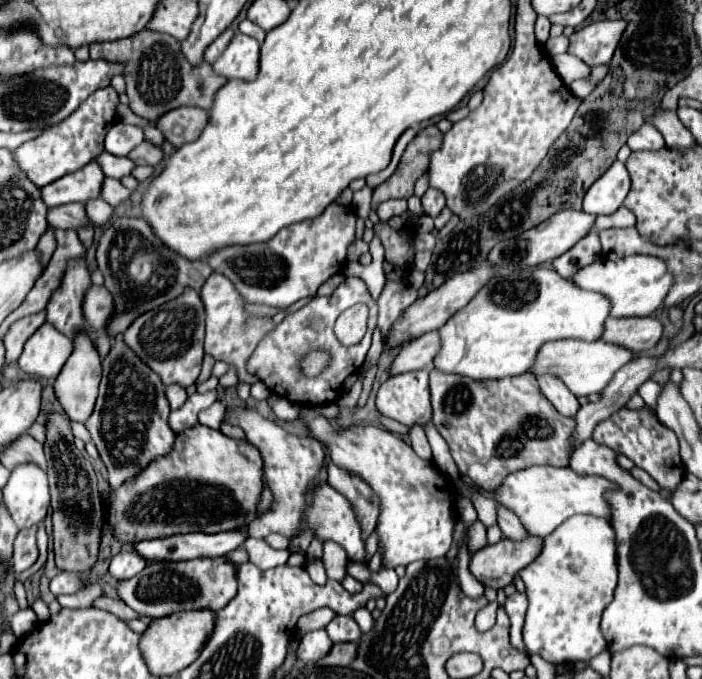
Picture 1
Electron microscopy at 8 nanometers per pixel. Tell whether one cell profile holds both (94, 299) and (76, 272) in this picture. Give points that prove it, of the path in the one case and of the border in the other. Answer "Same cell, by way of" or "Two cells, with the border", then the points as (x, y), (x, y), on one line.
Two cells, with the border (87, 327), (86, 320), (83, 316), (82, 303), (85, 295), (85, 290), (88, 290), (88, 287), (91, 284)

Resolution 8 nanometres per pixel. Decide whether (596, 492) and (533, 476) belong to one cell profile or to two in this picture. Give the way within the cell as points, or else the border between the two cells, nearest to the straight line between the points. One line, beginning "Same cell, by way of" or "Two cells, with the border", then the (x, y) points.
Same cell, by way of (571, 495)

